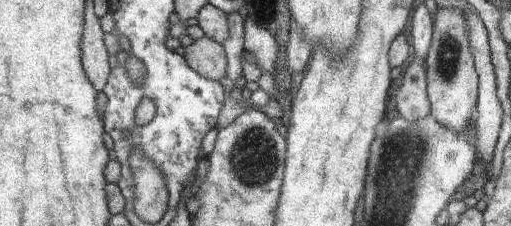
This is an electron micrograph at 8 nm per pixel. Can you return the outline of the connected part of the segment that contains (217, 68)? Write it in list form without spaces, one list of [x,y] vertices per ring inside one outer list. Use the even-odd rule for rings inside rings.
[[[209,37],[194,40],[182,53],[189,65],[205,78],[219,82],[227,75],[223,45]]]

